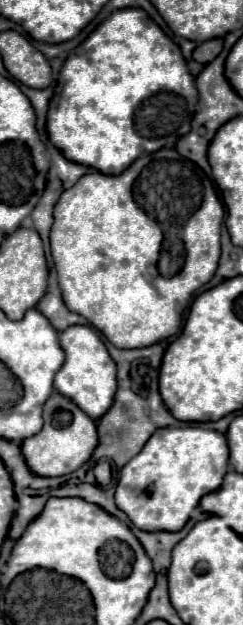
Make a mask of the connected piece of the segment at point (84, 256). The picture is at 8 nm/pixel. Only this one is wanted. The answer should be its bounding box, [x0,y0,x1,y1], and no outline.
[49,149,225,349]

